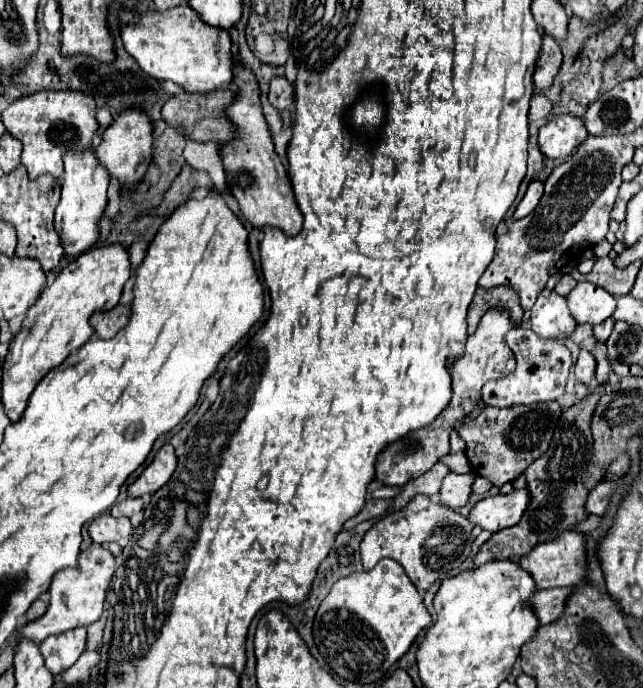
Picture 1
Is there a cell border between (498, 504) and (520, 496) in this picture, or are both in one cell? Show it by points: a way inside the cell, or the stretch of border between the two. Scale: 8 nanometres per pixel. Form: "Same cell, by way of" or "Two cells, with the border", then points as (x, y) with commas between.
Same cell, by way of (509, 500)

